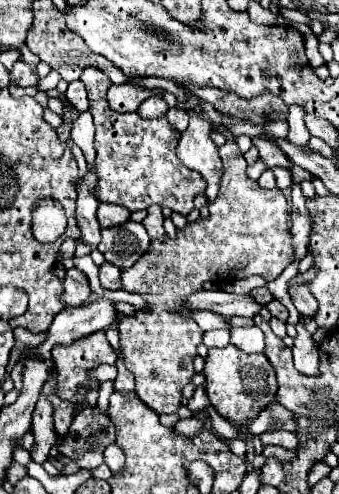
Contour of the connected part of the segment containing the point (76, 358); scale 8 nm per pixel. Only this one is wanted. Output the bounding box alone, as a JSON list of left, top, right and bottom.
[52,332,116,406]

